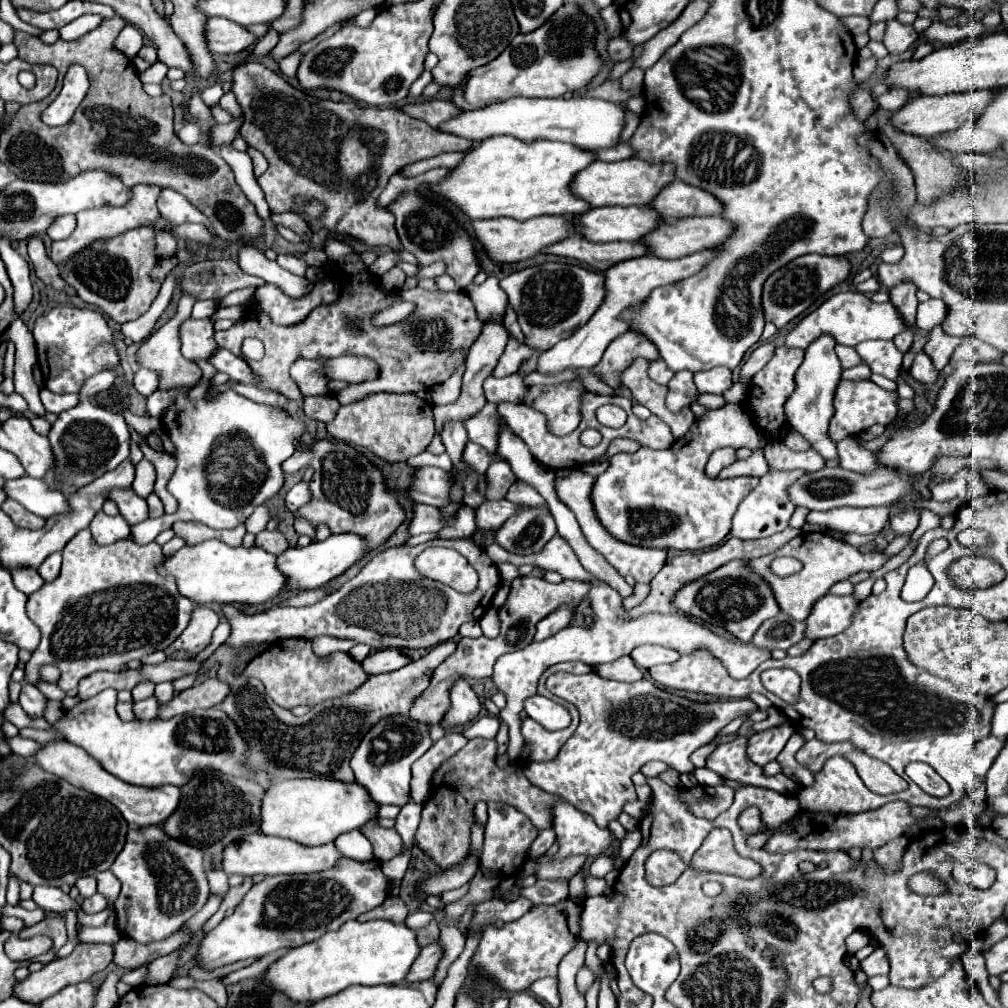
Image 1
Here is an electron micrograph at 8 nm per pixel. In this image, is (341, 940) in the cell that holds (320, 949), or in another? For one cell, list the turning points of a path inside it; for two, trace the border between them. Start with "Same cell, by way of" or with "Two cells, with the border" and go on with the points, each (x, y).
Same cell, by way of (330, 947)

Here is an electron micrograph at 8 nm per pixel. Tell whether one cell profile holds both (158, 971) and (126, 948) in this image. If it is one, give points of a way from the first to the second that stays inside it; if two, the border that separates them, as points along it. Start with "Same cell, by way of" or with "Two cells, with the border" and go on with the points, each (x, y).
Two cells, with the border (148, 965), (157, 958), (178, 950), (184, 943), (188, 942)

